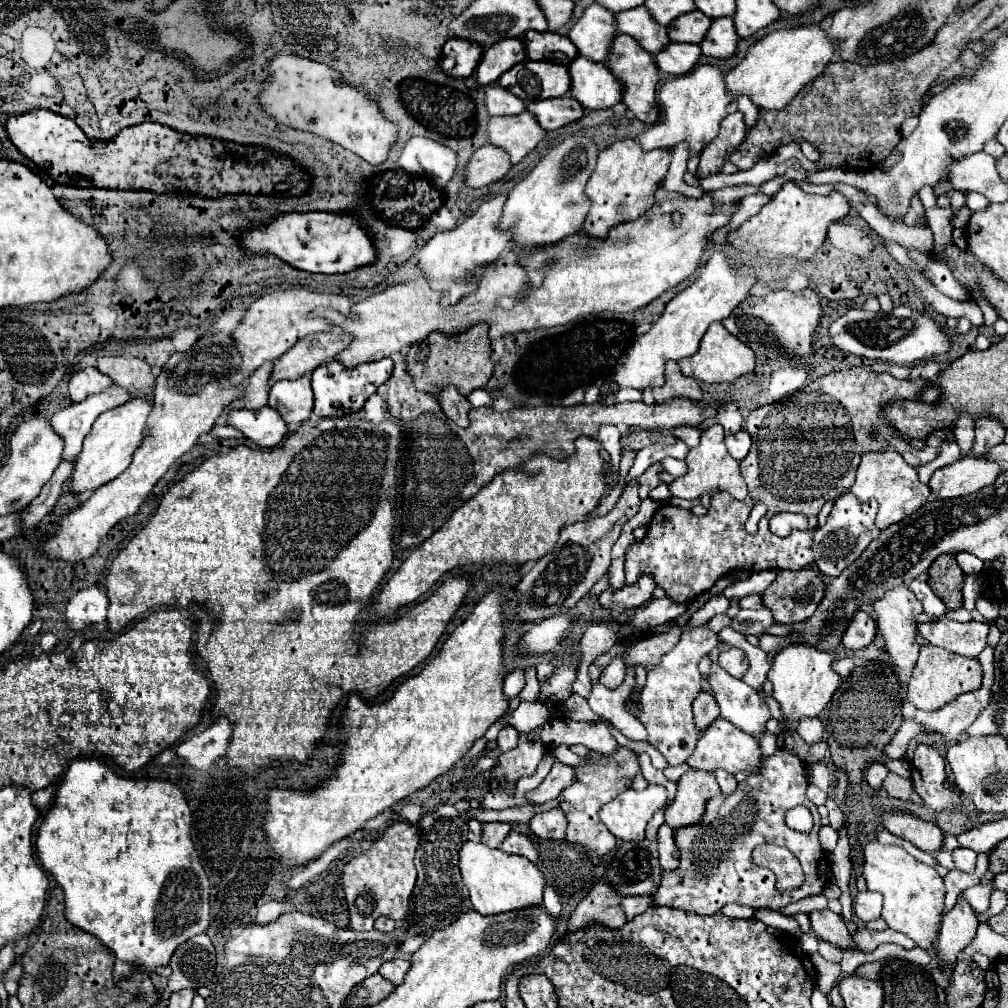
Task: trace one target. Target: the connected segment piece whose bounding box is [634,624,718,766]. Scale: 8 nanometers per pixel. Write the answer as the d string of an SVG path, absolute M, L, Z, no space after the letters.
M708 624L694 626L690 630L682 632L680 642L666 654L660 664L648 672L646 686L642 688L640 702L634 706L640 716L636 716L648 730L648 742L662 752L668 766L680 766L686 762L686 758L694 752L698 730L694 726L692 712L692 700L700 692L700 672L698 672L698 660L712 652L712 648L718 644L716 634L708 628Z

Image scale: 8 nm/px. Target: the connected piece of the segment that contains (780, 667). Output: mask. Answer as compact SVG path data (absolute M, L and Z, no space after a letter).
M790 644L776 654L768 678L774 684L772 696L780 702L786 716L786 726L790 730L798 726L798 720L802 716L818 716L832 700L836 688L840 688L842 678L832 670L834 660L834 652L820 652L810 644Z

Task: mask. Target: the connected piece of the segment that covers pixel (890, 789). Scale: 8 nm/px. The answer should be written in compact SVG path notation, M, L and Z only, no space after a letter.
M890 774L890 776L884 780L882 788L888 792L888 796L900 798L900 800L910 800L910 796L914 794L914 784L912 784L912 780L904 780L904 778L900 778L898 774Z

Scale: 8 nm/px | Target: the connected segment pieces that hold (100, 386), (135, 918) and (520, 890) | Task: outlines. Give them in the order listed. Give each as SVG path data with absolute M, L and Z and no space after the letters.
M84 368L78 370L76 374L72 374L70 378L70 386L68 386L68 398L72 402L82 402L84 398L88 398L90 394L102 392L104 388L108 388L112 384L112 380L108 380L108 376L104 376L98 368Z
M98 758L74 760L36 836L40 864L64 888L66 920L98 936L116 956L114 976L166 966L172 952L208 928L208 876L190 838L192 814L182 790L170 780L124 778Z
M468 840L460 850L460 874L464 886L470 892L474 910L482 916L502 914L530 904L542 904L542 888L546 884L544 874L524 856L506 854L498 848L488 848L480 840Z

